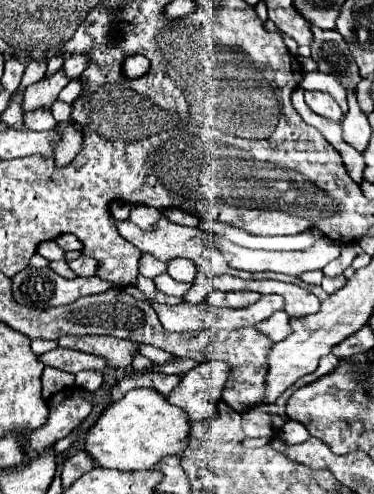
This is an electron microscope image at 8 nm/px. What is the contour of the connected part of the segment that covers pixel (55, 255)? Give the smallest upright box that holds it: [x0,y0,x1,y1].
[37,240,65,261]

